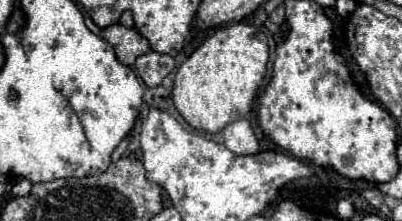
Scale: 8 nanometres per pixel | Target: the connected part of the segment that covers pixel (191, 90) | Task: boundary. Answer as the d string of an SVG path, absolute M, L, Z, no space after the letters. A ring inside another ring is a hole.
M234 23L216 29L178 67L172 91L176 109L194 129L218 133L232 121L232 117L238 121L250 115L258 89L266 77L268 60L266 35L254 25Z

